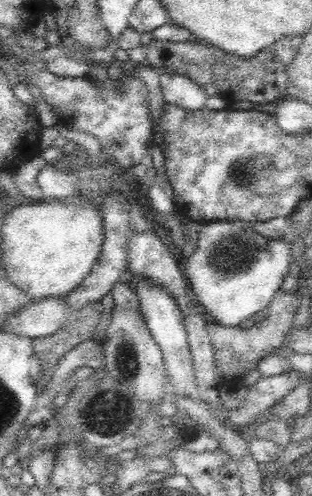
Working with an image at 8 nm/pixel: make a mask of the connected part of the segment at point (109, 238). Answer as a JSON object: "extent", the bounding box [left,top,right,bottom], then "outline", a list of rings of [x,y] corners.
{"extent":[64,194,131,310],"outline":[[[113,194],[102,197],[96,202],[102,215],[102,227],[104,228],[104,241],[98,254],[97,261],[88,276],[83,282],[72,290],[64,301],[70,310],[81,310],[87,304],[99,302],[103,296],[109,294],[113,284],[124,280],[129,276],[129,259],[127,258],[128,232],[131,230],[129,225],[128,211],[130,204],[125,200],[124,194]]]}

